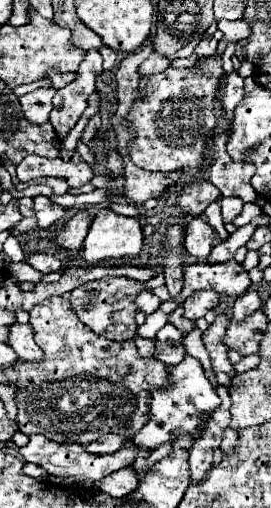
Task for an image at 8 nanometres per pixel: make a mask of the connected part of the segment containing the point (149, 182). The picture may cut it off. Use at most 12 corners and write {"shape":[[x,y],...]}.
{"shape":[[126,163],[126,197],[142,205],[160,199],[182,177]]}

